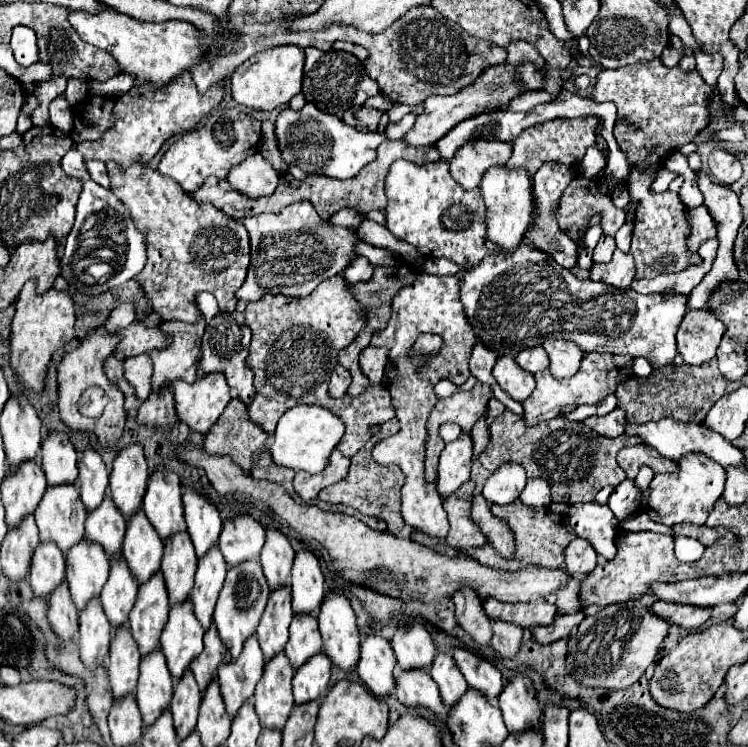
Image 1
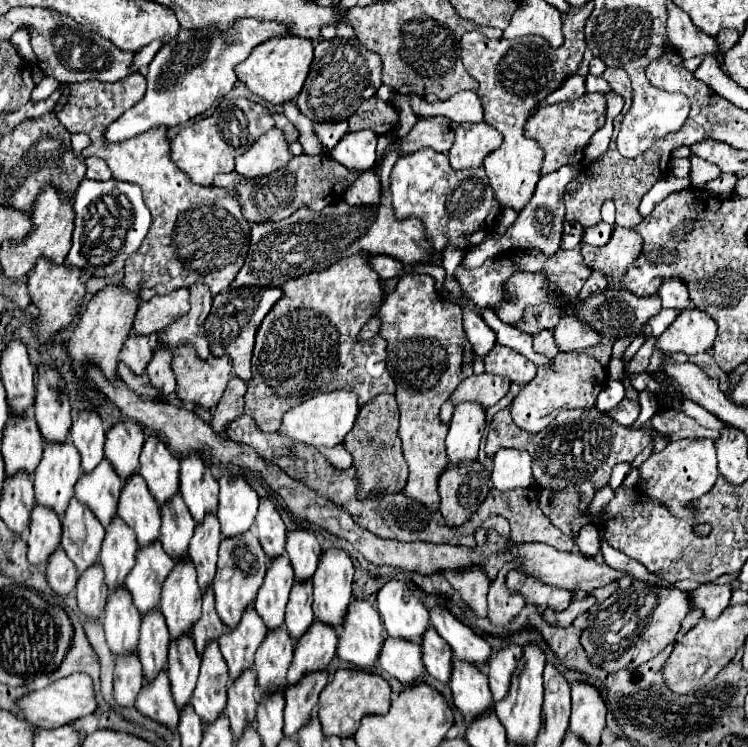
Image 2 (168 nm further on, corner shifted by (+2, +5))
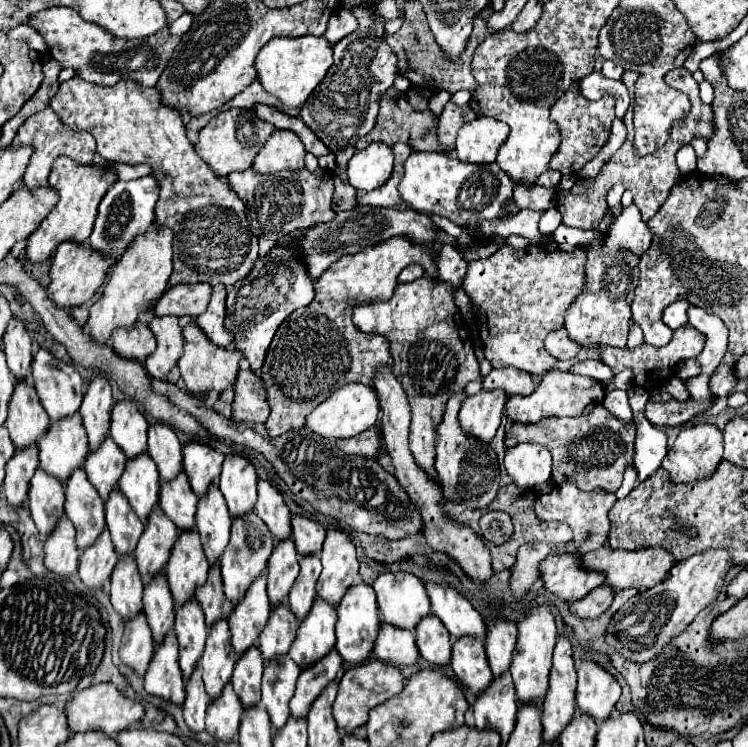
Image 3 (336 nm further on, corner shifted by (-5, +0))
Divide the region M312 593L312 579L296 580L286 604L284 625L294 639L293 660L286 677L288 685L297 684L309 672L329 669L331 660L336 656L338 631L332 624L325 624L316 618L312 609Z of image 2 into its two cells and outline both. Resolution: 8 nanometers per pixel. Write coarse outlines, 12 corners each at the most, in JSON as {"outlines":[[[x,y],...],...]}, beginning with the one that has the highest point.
{"outlines":[[[312,579],[296,580],[284,625],[294,641],[315,621]],[[315,618],[294,641],[286,677],[297,684],[309,672],[329,669],[337,629]]]}

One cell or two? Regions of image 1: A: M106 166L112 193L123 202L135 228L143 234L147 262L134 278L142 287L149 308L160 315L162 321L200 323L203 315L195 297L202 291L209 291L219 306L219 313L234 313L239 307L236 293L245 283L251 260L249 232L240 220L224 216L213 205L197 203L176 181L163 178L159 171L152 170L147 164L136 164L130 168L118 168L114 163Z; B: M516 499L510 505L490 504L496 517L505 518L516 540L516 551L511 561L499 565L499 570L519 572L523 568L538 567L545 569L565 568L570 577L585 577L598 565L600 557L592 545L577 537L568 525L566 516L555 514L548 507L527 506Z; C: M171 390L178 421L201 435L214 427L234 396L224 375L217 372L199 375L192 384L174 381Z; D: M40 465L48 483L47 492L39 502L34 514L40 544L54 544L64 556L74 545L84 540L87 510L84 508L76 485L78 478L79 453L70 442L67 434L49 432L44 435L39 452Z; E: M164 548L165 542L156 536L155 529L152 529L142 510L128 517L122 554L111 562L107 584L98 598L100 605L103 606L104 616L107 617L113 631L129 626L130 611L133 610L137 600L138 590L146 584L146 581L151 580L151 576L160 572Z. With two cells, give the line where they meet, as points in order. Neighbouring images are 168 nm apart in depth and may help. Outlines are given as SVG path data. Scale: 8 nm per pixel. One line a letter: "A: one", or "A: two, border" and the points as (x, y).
A: one
B: two, border (575, 535), (563, 550), (564, 567)
C: one
D: two, border (75, 484), (61, 484), (48, 486)
E: two, border (121, 554), (127, 569), (131, 573), (131, 577), (140, 586)

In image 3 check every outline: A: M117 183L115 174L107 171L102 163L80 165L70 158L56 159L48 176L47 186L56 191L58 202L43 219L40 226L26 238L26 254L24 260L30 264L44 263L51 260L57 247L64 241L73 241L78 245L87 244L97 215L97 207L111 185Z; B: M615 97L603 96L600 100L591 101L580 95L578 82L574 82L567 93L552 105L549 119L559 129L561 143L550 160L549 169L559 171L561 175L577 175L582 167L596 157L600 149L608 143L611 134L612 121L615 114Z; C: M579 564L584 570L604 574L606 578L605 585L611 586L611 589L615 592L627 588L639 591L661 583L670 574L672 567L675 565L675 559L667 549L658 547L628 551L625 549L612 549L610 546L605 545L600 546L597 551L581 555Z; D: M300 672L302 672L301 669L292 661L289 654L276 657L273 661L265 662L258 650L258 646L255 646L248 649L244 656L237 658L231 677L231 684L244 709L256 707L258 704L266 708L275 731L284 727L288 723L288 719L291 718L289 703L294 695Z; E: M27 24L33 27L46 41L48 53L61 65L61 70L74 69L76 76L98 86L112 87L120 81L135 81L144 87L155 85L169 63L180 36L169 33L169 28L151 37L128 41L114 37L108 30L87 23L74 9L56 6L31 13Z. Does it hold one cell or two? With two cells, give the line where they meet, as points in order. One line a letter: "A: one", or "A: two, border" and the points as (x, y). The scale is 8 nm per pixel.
A: one
B: one
C: one
D: two, border (264, 661), (260, 680), (261, 703)
E: one

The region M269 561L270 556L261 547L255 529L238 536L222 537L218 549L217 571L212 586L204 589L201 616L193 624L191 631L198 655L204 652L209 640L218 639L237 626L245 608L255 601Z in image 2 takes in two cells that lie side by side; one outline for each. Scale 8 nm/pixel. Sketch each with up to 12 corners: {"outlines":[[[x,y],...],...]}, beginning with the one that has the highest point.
{"outlines":[[[255,529],[222,537],[212,583],[217,614],[235,628],[267,572]],[[214,588],[202,594],[202,612],[193,624],[197,654],[229,630],[216,611]]]}

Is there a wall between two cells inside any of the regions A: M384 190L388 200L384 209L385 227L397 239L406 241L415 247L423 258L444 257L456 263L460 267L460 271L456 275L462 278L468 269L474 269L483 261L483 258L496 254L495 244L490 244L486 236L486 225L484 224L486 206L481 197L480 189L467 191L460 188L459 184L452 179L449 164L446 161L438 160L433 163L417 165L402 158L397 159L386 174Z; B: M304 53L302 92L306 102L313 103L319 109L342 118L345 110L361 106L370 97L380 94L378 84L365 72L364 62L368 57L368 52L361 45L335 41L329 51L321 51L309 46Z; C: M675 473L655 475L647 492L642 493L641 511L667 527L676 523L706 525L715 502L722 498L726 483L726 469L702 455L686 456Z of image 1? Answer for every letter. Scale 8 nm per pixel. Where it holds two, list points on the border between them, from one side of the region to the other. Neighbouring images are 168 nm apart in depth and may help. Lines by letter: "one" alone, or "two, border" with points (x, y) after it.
A: one
B: two, border (332, 48), (350, 52), (363, 62)
C: one

